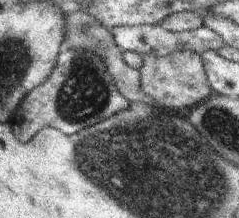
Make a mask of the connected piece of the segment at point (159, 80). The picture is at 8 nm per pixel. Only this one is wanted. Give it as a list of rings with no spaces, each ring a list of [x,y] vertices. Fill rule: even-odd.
[[[179,47],[179,49],[173,51],[171,55],[161,55],[161,57],[145,54],[142,56],[142,61],[143,64],[141,65],[141,69],[139,69],[141,89],[143,89],[143,93],[151,99],[151,102],[161,109],[178,113],[178,111],[185,109],[185,107],[195,107],[195,105],[205,101],[207,97],[213,93],[207,81],[203,63],[201,63],[201,57],[191,51],[191,49]]]

